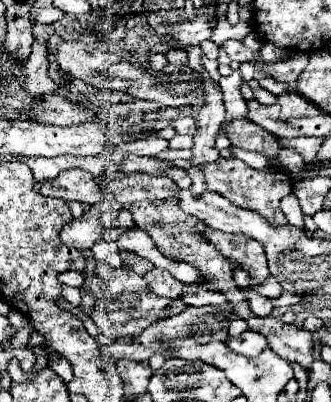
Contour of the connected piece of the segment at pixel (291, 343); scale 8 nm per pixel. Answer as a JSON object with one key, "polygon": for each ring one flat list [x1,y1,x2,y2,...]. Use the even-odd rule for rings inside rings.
{"polygon":[[265,320,265,326,267,326,269,346,273,346,281,358,285,358,289,362,297,362,305,370,311,370,313,360,315,360,313,334,299,330,295,324,277,326,275,320,269,320,269,322]]}

